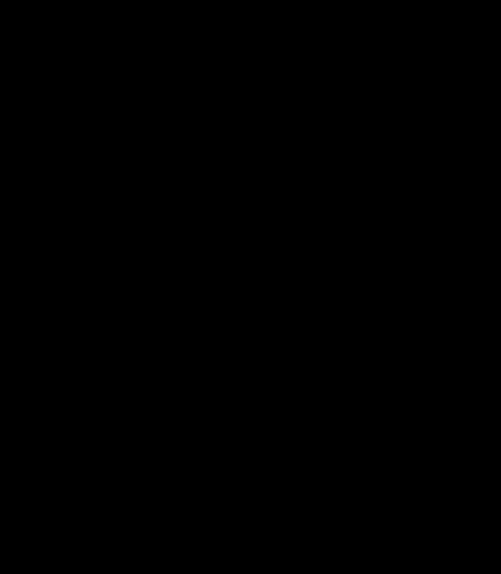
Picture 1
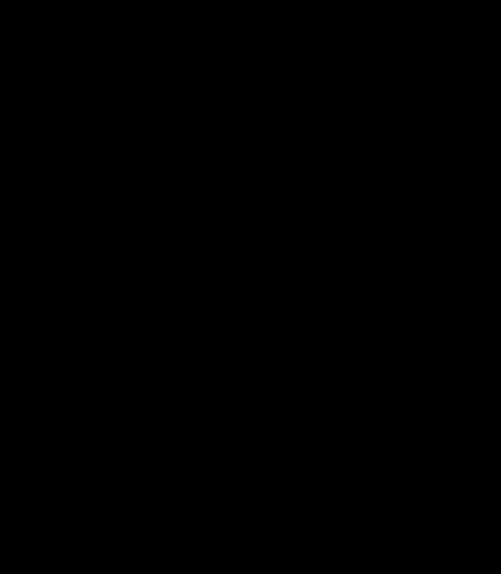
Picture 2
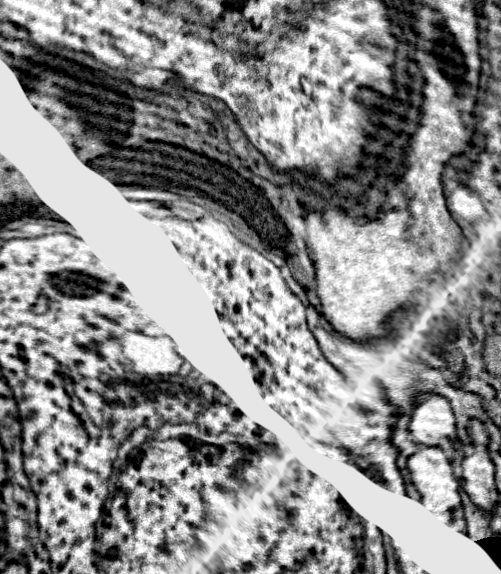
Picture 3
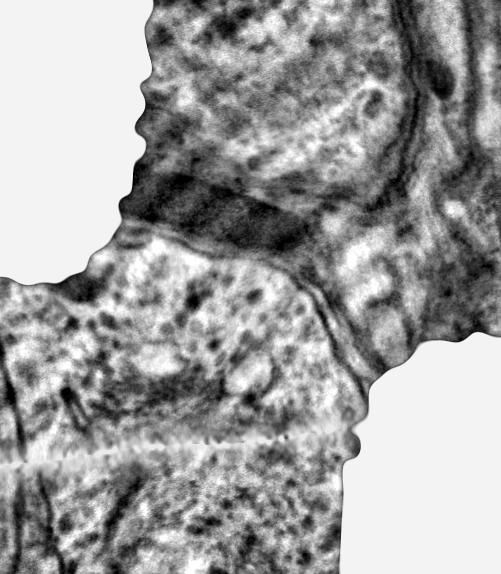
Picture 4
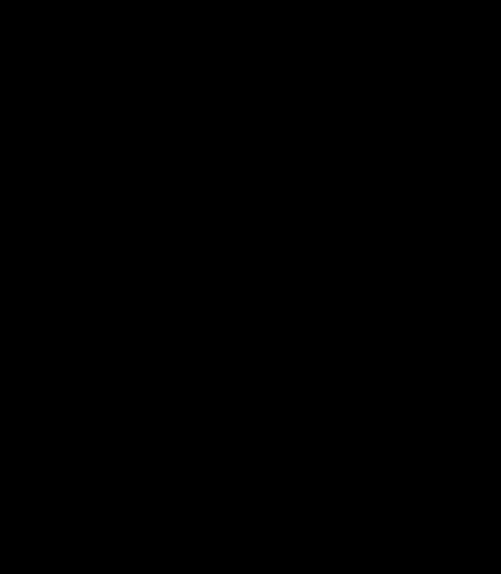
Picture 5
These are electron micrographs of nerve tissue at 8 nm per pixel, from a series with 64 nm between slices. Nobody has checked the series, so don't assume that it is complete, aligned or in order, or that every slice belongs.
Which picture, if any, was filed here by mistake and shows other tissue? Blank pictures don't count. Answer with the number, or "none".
none

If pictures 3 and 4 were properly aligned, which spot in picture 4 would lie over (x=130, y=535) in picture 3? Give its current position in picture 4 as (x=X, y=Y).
(x=156, y=522)

